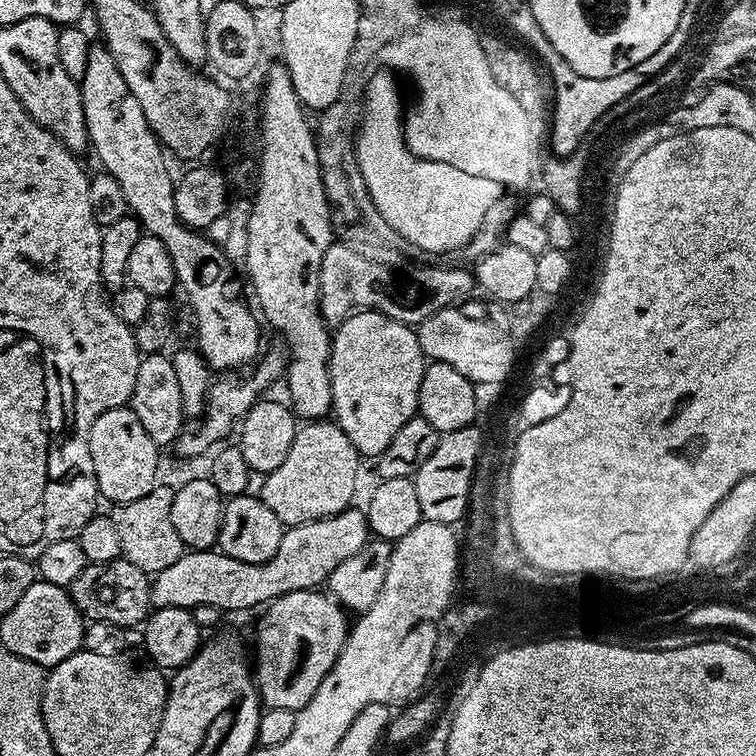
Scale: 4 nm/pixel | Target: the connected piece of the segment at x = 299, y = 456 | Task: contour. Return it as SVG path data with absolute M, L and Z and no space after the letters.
M328 418L309 420L297 427L286 462L263 477L264 485L258 489L258 495L285 526L336 516L355 501L352 499L360 480L360 463L360 451L346 438L339 424Z

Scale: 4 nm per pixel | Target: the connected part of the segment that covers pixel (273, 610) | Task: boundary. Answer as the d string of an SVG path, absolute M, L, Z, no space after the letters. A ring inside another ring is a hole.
M310 588L279 596L263 612L264 617L256 624L256 660L254 656L254 679L260 689L263 707L298 710L306 706L310 698L314 698L314 690L318 690L322 678L326 678L326 674L340 657L340 651L344 649L344 641L350 631L350 620L347 620L349 617L342 605L327 591Z

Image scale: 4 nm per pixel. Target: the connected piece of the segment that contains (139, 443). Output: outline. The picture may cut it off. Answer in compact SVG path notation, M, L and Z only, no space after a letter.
M131 407L115 408L102 413L92 424L88 449L90 458L94 458L94 466L90 471L96 475L99 495L103 499L105 496L106 499L112 500L113 505L134 502L134 498L142 498L142 494L150 494L150 490L156 487L158 483L158 477L156 477L158 446L152 441L150 434L146 434L146 430L142 430L142 422L138 422L138 414L134 414Z

